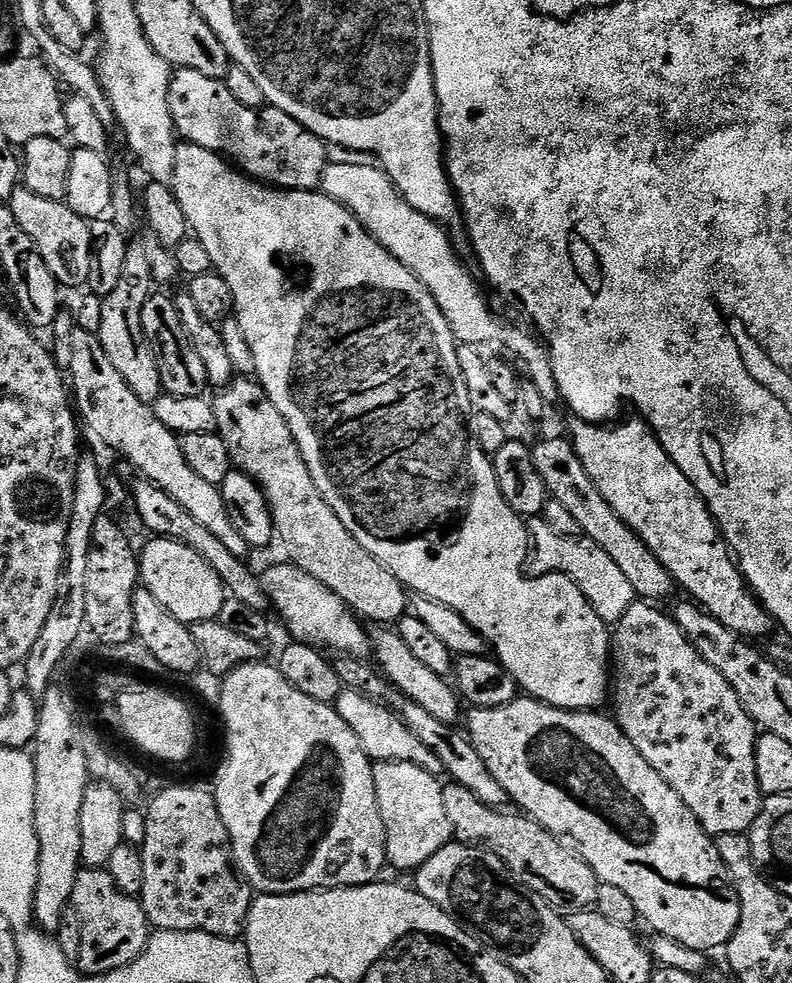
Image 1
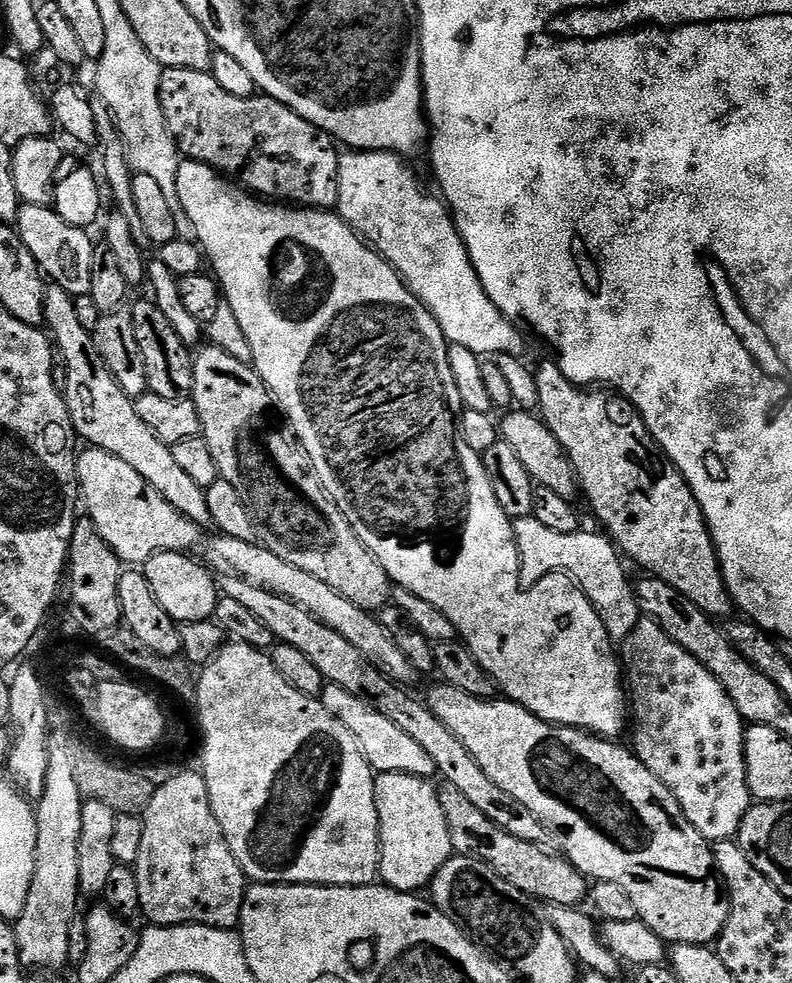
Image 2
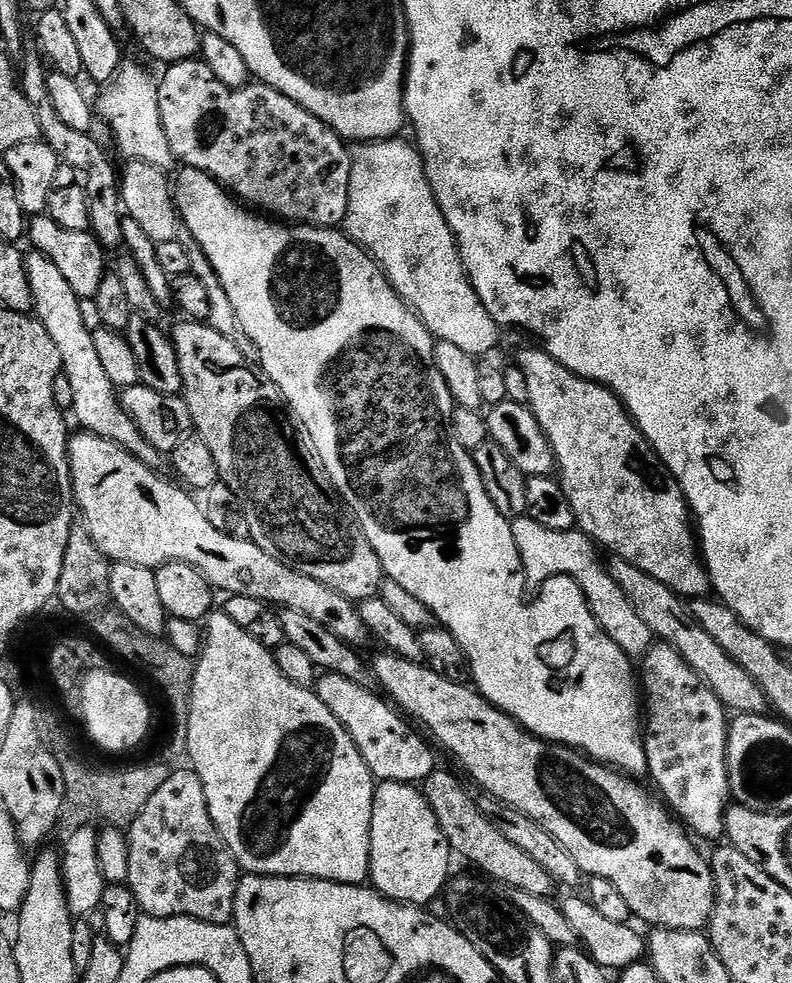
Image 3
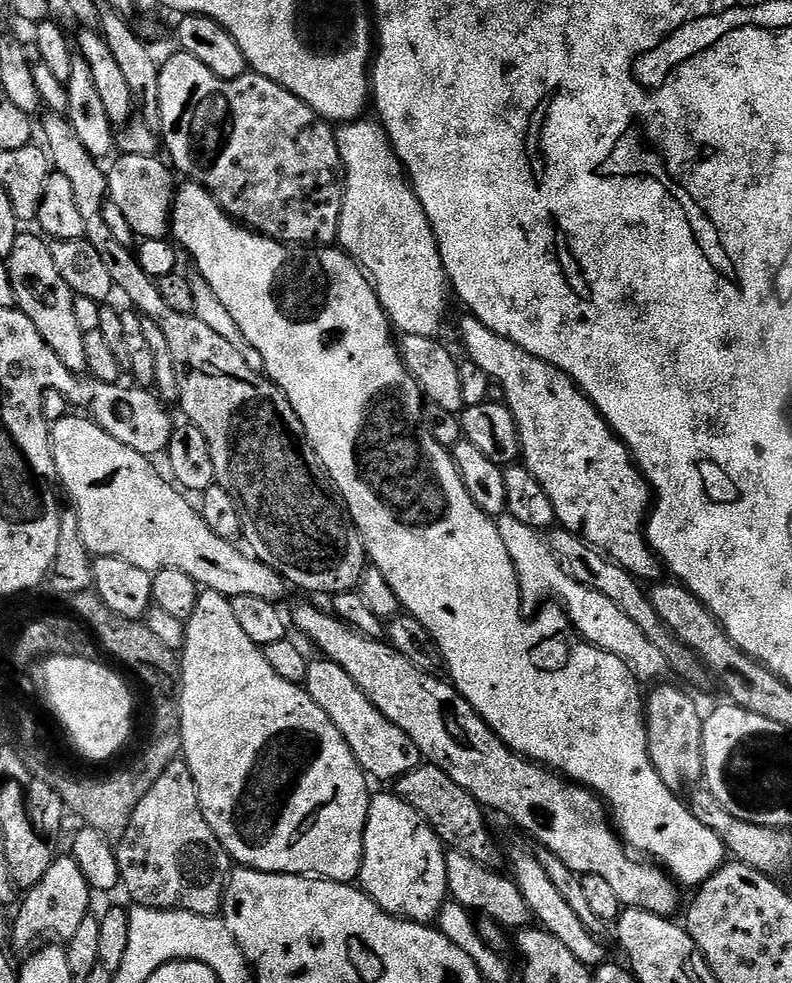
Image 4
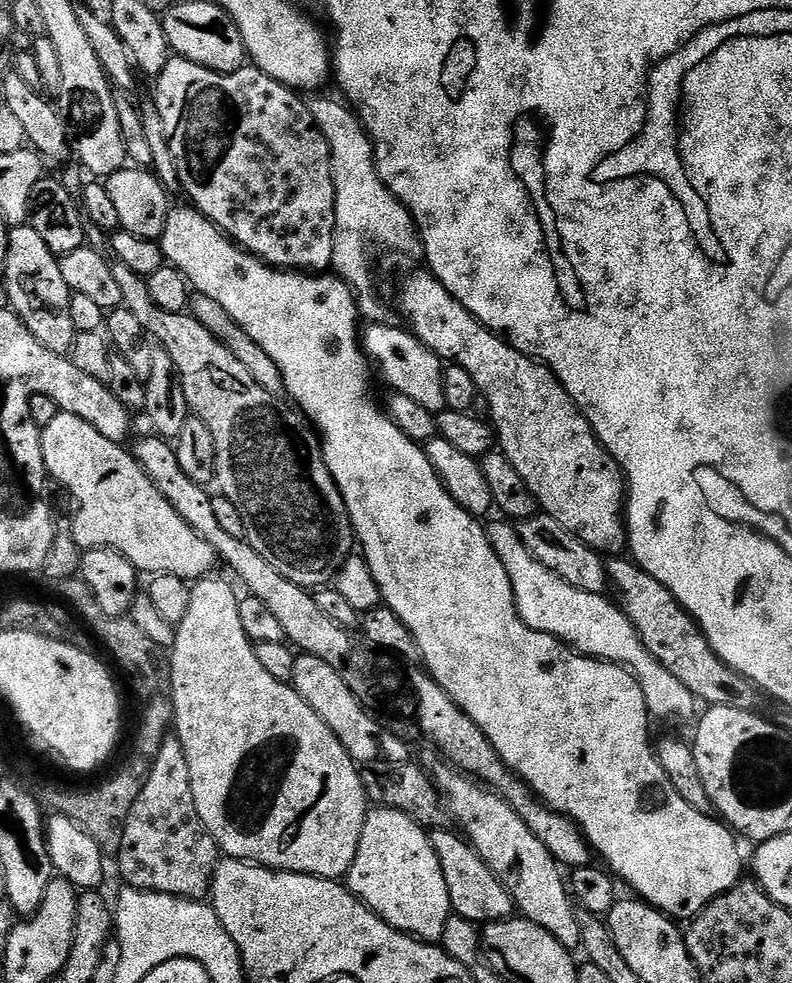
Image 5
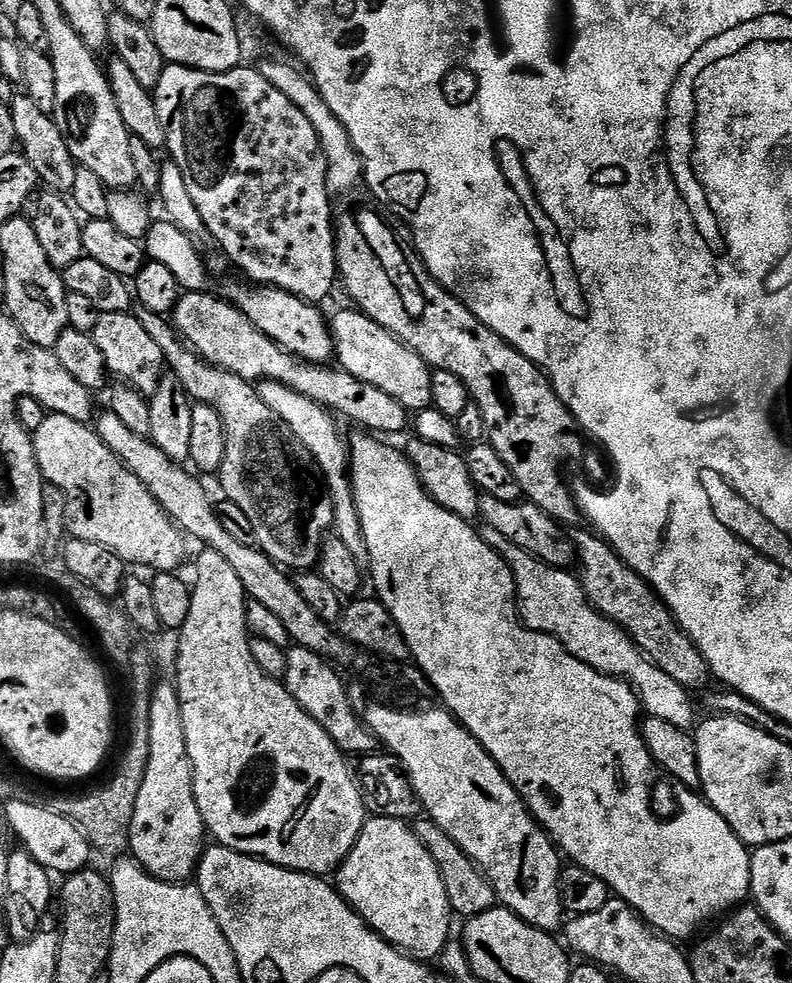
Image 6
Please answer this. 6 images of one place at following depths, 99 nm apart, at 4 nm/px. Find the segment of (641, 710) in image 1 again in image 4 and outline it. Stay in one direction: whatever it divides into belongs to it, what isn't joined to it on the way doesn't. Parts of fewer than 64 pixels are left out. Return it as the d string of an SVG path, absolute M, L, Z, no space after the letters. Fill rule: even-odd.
M660 682L652 693L646 696L646 723L648 725L648 753L654 770L673 790L680 790L683 784L696 786L704 775L704 721L705 713L700 713L691 691L683 687ZM688 691L688 692L683 692Z

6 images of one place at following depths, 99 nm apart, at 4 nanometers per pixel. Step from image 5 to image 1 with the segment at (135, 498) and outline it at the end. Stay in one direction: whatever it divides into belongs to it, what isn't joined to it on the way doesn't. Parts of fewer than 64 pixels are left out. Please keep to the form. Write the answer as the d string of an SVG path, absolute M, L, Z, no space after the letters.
M373 627L370 632L370 648L374 656L376 652L377 661L375 660L375 663L378 665L379 671L383 673L392 687L398 689L402 694L406 694L414 702L418 702L418 706L423 706L431 716L438 718L438 722L446 722L450 725L457 723L456 719L460 716L462 701L455 687L445 677L434 674L434 670L430 670L430 666L425 666L411 652L410 646L406 646L406 642L402 642L399 631L395 627Z

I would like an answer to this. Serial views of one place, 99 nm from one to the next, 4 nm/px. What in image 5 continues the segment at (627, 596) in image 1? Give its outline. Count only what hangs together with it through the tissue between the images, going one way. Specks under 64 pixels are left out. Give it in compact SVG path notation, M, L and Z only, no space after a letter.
M512 522L503 523L487 525L488 541L492 543L494 554L498 554L502 566L506 566L506 574L510 578L510 586L514 590L516 609L527 628L558 637L568 647L575 648L582 656L590 656L593 660L607 660L610 664L619 664L621 668L627 668L642 686L646 706L655 719L656 716L660 720L688 720L692 715L695 717L697 715L696 707L698 707L696 696L690 694L690 690L686 690L686 686L682 686L682 682L678 682L678 678L674 678L674 674L670 674L670 670L666 670L666 666L662 666L662 662L658 662L658 658L654 658L654 654L650 654L650 650L646 650L638 630L634 628L619 603L612 601L611 604L607 595L590 594L586 590L570 586L562 578L558 578L550 570L546 570L546 566L542 566L542 562L538 562L526 550L520 537L519 527Z

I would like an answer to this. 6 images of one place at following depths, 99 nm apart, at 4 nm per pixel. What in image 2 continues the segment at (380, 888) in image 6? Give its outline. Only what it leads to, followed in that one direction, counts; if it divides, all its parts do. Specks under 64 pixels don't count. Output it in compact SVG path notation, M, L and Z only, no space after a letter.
M381 772L376 776L374 782L374 798L376 799L376 809L378 810L378 826L380 827L380 874L379 879L383 881L389 888L393 888L396 892L419 893L419 888L427 889L431 885L432 879L438 874L438 870L442 868L451 856L452 843L450 842L450 830L446 826L446 814L442 814L442 802L440 801L440 793L437 785L431 779L423 776L415 776L414 774L402 774L401 772Z

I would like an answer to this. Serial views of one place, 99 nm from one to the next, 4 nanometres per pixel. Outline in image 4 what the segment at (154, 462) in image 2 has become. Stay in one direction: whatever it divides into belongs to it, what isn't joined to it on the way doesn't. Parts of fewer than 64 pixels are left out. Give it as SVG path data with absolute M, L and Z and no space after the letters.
M22 234L18 242L14 242L14 254L7 258L10 282L14 286L16 307L38 326L38 334L46 338L46 346L62 358L62 362L71 372L84 374L88 372L86 358L86 333L78 326L78 317L74 314L76 296L66 286L62 274L58 274L58 266L54 266L54 254L49 241L43 235L28 236Z

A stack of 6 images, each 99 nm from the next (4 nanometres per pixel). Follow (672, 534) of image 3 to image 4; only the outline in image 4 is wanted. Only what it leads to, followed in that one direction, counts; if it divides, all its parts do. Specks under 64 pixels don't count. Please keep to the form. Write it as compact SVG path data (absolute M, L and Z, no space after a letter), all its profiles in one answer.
M468 314L465 317L464 348L468 351L467 359L482 369L488 379L504 391L503 403L512 411L516 428L520 432L523 467L528 468L530 474L534 474L534 478L542 482L546 494L550 494L559 527L576 533L592 547L599 548L637 580L659 581L662 561L648 544L646 535L646 521L650 515L654 493L644 473L636 467L628 447L604 421L600 411L588 400L588 395L580 391L565 372L534 358L534 354L522 350L514 342L494 334L494 330L487 328L475 316Z

